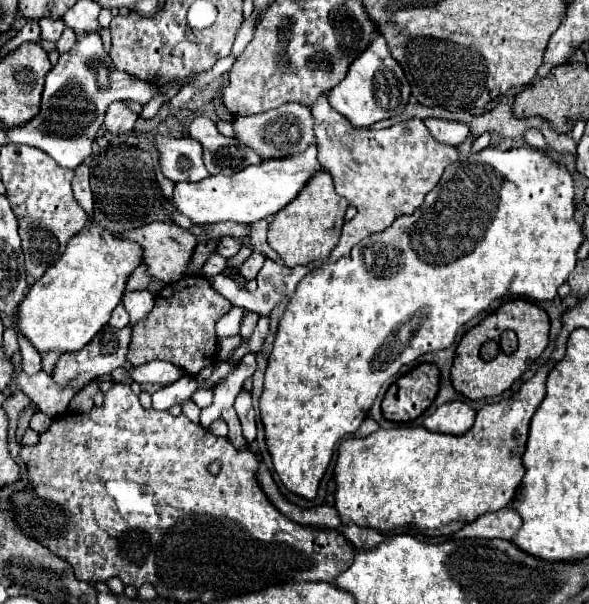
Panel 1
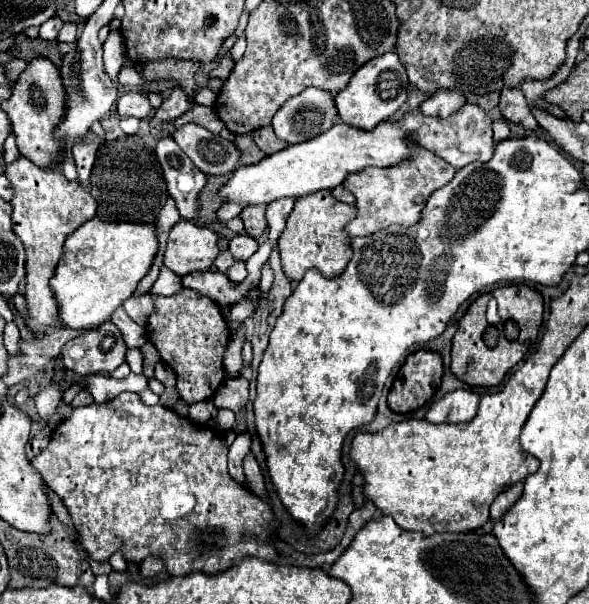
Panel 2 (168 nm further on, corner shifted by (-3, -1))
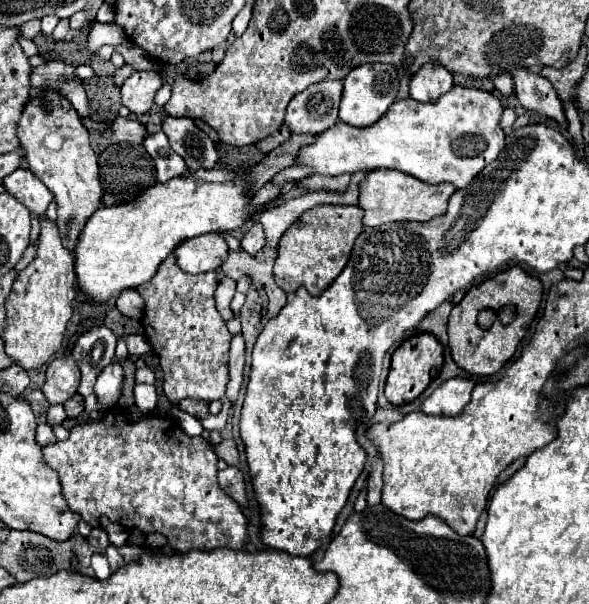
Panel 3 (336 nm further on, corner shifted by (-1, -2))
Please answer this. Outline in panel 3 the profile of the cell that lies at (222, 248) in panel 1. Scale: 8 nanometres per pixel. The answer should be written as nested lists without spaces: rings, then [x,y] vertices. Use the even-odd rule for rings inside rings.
[[[256,224],[256,226],[252,226],[248,232],[246,232],[246,236],[242,238],[242,248],[248,252],[248,254],[256,254],[256,252],[260,252],[260,248],[264,246],[264,232],[262,232],[262,226],[260,224]]]

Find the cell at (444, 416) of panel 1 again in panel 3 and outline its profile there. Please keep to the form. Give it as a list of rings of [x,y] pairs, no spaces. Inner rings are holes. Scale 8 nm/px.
[[[450,378],[436,388],[424,402],[422,412],[432,416],[458,416],[470,402],[474,382],[466,378]]]

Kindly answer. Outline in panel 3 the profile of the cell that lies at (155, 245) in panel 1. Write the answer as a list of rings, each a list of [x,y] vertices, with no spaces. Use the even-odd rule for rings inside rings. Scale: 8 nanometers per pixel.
[[[220,232],[202,234],[198,238],[188,238],[174,248],[178,266],[188,274],[210,272],[222,266],[228,256],[228,244]]]

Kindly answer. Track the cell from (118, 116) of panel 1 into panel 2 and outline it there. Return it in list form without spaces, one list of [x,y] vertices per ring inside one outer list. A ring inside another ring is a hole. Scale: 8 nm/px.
[[[126,91],[126,93],[122,93],[116,107],[118,107],[120,117],[144,119],[144,117],[152,115],[152,105],[148,101],[148,95],[140,93],[140,91]]]

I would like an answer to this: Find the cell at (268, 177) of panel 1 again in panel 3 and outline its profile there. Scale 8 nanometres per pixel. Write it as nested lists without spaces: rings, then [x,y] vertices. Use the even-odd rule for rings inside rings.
[[[460,86],[452,88],[436,104],[418,104],[412,98],[396,100],[382,120],[370,128],[354,128],[338,122],[324,130],[316,142],[298,150],[294,166],[310,168],[310,176],[392,168],[430,184],[450,182],[462,188],[502,152],[504,132],[498,126],[502,112],[502,102],[494,94]]]

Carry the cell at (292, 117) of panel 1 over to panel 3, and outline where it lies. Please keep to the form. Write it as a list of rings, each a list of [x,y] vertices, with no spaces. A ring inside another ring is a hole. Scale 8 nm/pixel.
[[[326,80],[308,86],[304,92],[296,94],[284,116],[284,126],[292,134],[318,136],[338,122],[338,104],[342,96],[340,80]]]

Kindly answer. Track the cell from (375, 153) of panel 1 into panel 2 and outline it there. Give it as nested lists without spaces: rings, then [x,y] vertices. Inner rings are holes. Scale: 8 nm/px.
[[[414,145],[412,151],[414,151],[412,159],[404,161],[398,167],[386,167],[386,169],[368,167],[362,173],[350,175],[344,181],[344,187],[356,197],[356,207],[358,207],[358,217],[346,225],[348,235],[352,237],[372,235],[374,231],[386,229],[392,223],[406,225],[406,227],[418,223],[422,209],[428,197],[432,195],[432,191],[446,185],[456,173],[456,169],[450,163],[446,163],[444,159],[432,155],[422,147]]]

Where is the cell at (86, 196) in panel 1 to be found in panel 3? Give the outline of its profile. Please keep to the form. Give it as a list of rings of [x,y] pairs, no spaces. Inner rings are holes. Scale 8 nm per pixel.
[[[116,117],[111,129],[100,136],[100,146],[106,142],[134,142],[142,143],[144,140],[144,126],[136,119],[129,117]]]

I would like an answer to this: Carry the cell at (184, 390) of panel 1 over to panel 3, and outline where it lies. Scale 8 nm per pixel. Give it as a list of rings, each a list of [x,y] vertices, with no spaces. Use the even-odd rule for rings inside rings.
[[[136,384],[134,388],[134,406],[144,412],[150,414],[156,408],[156,390],[150,384]]]

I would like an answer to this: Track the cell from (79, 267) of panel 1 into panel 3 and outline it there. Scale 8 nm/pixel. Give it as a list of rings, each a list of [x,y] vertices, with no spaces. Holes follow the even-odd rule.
[[[216,166],[212,170],[190,170],[188,178],[156,184],[154,188],[150,188],[150,192],[144,192],[142,196],[138,196],[138,200],[130,204],[98,208],[84,224],[76,242],[74,256],[78,264],[76,268],[78,288],[84,292],[86,300],[94,306],[108,302],[110,298],[114,298],[116,294],[124,290],[138,288],[140,284],[150,280],[150,276],[154,276],[154,272],[158,270],[158,264],[166,260],[166,256],[172,254],[174,244],[190,236],[194,238],[194,236],[208,234],[214,230],[226,232],[226,230],[240,228],[256,212],[254,208],[250,208],[250,196],[246,196],[246,190],[248,190],[248,184],[244,178],[240,178],[234,170]]]

